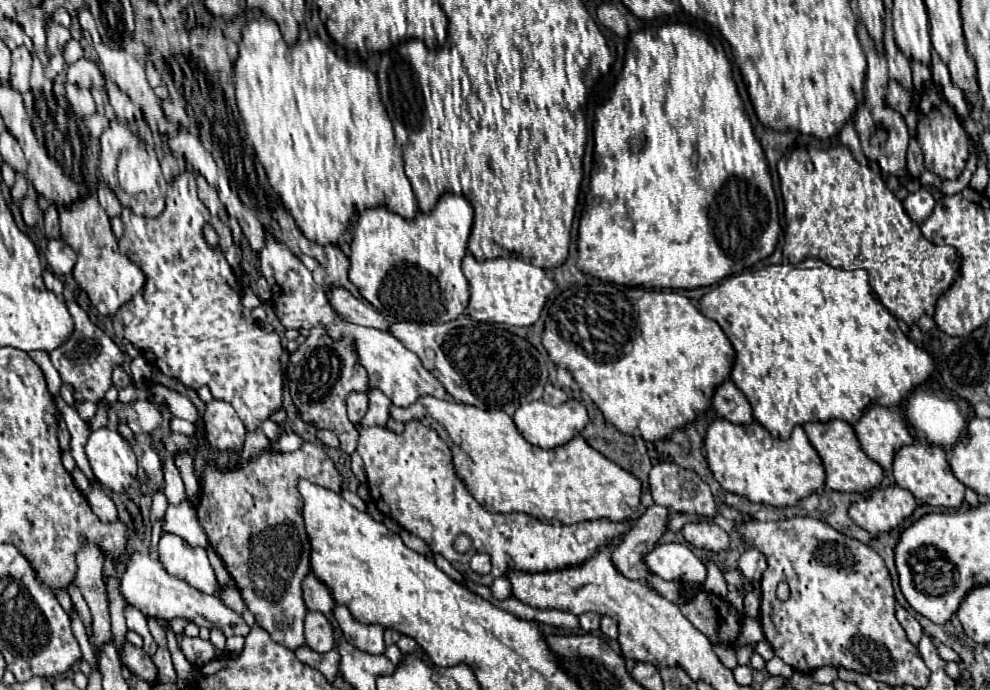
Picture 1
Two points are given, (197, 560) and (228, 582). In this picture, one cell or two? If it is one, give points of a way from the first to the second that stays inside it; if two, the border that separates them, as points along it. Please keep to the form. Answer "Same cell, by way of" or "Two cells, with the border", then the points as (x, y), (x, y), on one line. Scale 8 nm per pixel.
Two cells, with the border (206, 549), (210, 564), (214, 569), (220, 590)

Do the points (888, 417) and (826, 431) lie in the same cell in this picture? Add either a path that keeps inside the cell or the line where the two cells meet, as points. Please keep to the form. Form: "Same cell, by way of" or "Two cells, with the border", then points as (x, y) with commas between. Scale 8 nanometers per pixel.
Two cells, with the border (852, 425), (858, 442), (866, 456), (877, 462), (884, 471)

